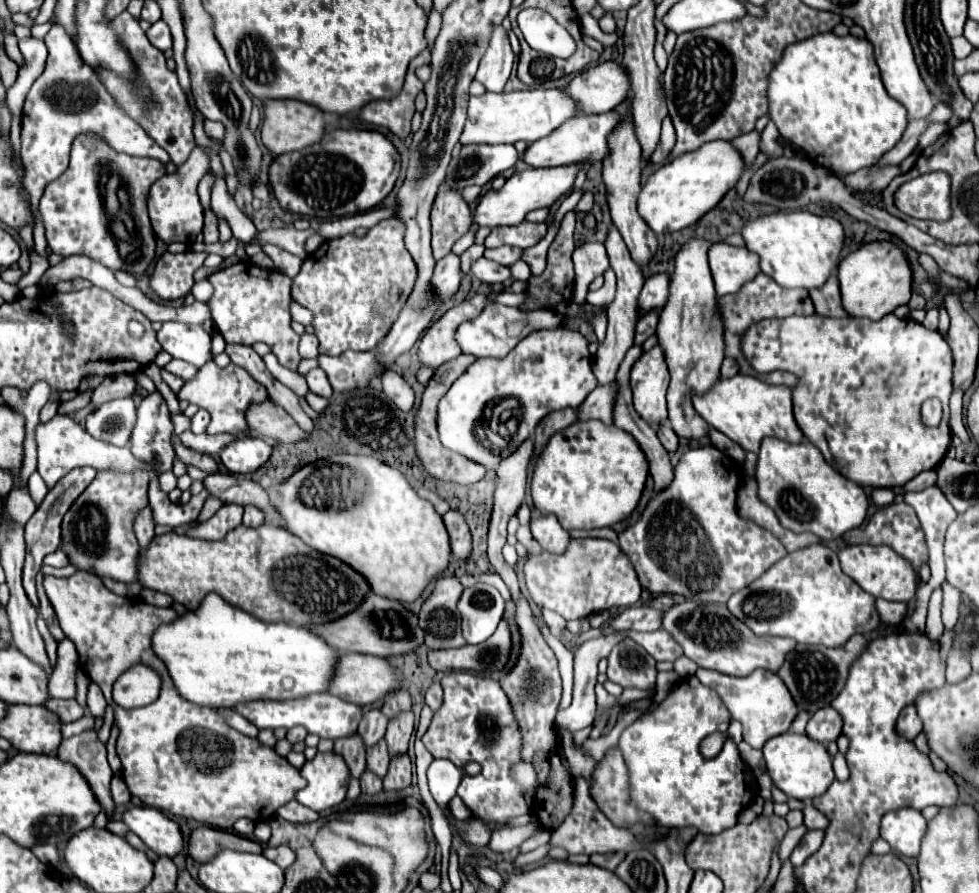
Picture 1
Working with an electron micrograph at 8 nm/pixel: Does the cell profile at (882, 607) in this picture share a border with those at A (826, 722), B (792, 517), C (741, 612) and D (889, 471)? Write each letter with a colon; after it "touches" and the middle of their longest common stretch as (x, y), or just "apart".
A: apart
B: apart
C: touches (877, 613)
D: apart

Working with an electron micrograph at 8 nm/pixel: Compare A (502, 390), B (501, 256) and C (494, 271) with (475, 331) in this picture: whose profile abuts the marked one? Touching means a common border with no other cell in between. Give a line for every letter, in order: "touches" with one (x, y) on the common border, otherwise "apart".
A: touches (518, 343)
B: apart
C: apart

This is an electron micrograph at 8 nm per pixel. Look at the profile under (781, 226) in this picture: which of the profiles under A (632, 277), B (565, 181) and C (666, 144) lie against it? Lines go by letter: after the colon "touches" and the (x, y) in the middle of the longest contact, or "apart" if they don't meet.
A: apart
B: apart
C: apart

